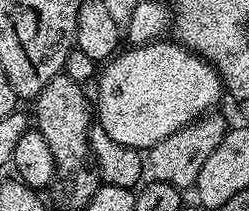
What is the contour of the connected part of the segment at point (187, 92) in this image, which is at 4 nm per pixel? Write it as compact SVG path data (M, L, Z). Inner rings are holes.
M177 41L166 42L131 46L131 51L115 54L97 76L96 123L112 141L120 141L120 145L152 148L164 141L164 137L217 108L214 106L218 98L223 98L222 78L211 63Z

